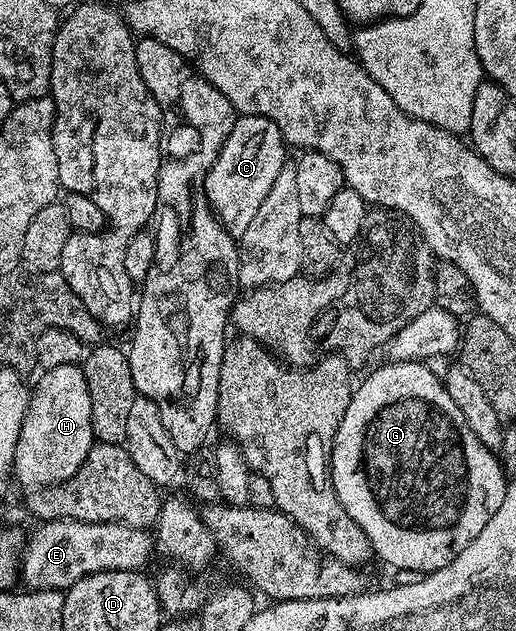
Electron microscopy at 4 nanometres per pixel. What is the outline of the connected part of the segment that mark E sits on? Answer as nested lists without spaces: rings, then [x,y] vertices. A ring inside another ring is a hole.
[[[44,521],[37,526],[34,534],[29,534],[21,555],[20,581],[27,590],[72,588],[80,579],[108,571],[142,571],[150,561],[152,537],[147,530],[125,525],[123,521],[108,523],[84,523],[83,521]]]

